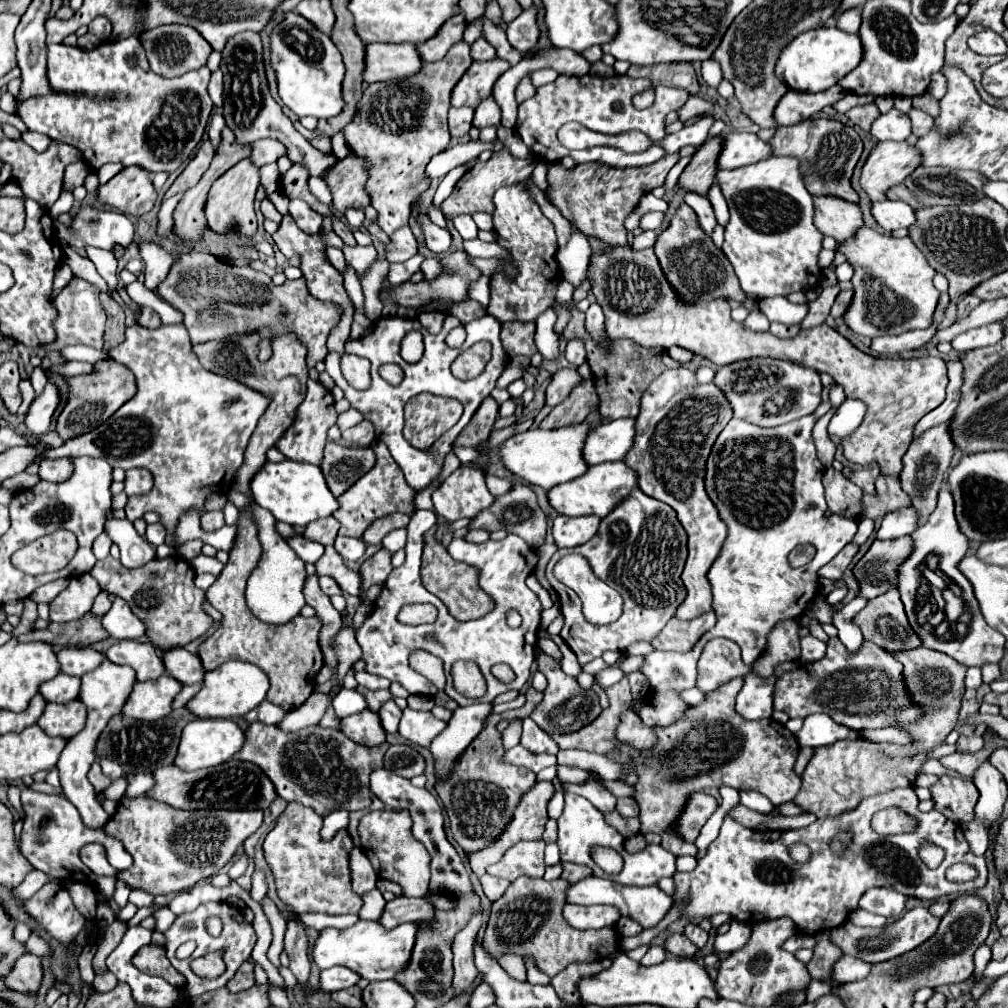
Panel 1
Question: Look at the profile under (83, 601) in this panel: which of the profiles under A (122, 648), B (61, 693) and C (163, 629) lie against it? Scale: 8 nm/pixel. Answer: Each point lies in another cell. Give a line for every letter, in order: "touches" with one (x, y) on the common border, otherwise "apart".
A: apart
B: apart
C: touches (96, 580)

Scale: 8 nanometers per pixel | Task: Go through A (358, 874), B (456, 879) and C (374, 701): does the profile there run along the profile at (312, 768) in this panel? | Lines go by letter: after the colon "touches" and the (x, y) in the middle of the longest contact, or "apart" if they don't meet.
A: apart
B: touches (369, 781)
C: apart

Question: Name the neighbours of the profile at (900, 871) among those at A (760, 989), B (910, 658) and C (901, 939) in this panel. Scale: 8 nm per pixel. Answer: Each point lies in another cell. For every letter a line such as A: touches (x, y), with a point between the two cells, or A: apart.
A: touches (778, 918)
B: touches (865, 799)
C: touches (839, 925)

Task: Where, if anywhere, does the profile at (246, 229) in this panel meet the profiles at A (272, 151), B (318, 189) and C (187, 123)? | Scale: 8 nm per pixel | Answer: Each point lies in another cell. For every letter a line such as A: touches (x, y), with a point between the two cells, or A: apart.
A: touches (253, 163)
B: apart
C: apart

